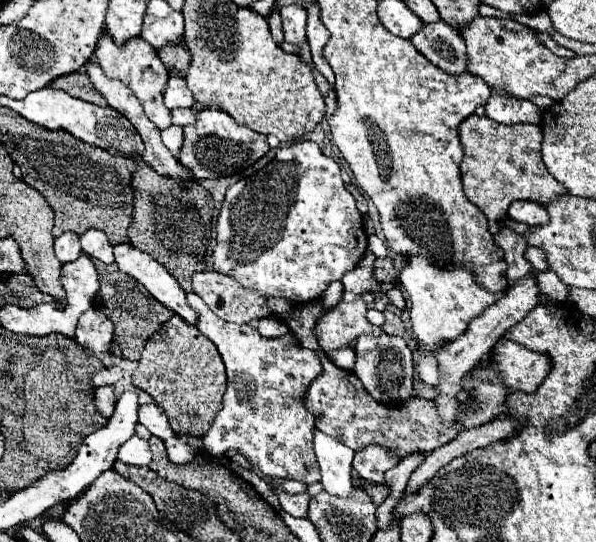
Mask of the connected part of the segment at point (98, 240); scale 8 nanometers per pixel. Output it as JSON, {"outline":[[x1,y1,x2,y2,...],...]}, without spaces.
{"outline":[[89,229,81,235,81,247,87,255,99,259,101,263,113,263,113,247,111,243,107,243,107,237,97,231,97,229]]}

